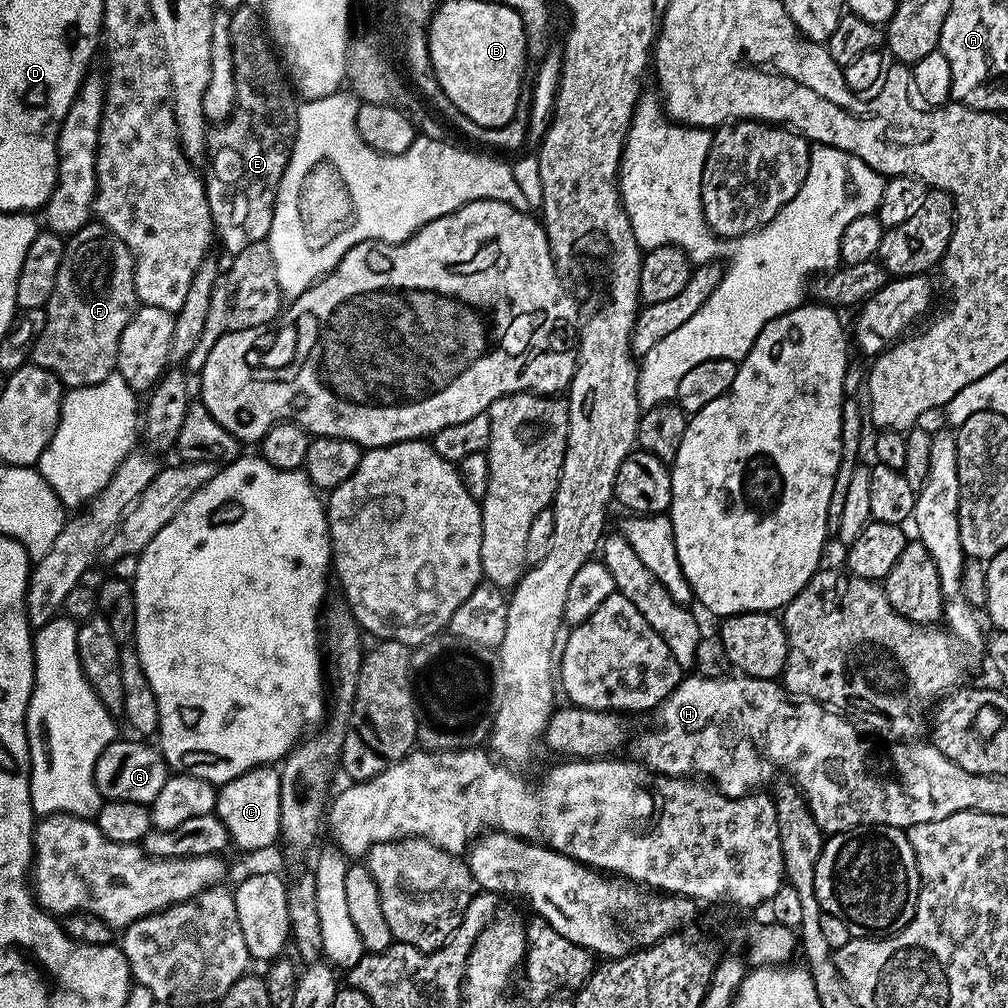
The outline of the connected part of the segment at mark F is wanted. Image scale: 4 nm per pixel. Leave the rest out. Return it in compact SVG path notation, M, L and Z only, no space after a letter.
M89 222L77 232L71 233L67 237L64 246L64 257L62 258L62 266L58 266L58 278L54 290L50 294L46 305L48 317L46 318L46 326L42 330L40 339L34 342L31 363L38 365L40 368L50 370L65 389L81 388L82 386L94 386L98 382L102 382L110 373L117 371L116 359L118 358L118 342L122 338L122 330L126 330L126 326L132 321L133 314L136 313L138 301L136 298L136 266L132 262L132 251L126 246L126 242L122 242L122 238L118 238L113 232L102 223Z

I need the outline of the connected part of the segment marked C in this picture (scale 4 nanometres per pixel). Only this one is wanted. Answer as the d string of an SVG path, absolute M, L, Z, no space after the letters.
M275 767L252 768L238 778L219 785L216 810L232 844L244 852L260 852L280 839L280 773Z

